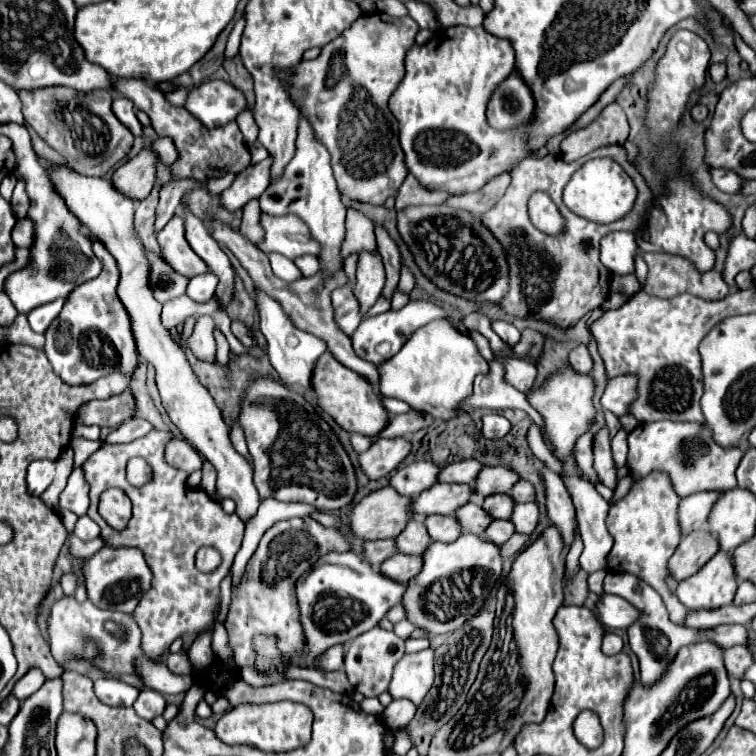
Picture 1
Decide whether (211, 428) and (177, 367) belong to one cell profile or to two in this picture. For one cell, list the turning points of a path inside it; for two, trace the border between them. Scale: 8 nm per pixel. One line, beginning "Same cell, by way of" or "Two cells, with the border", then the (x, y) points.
Same cell, by way of (190, 399)

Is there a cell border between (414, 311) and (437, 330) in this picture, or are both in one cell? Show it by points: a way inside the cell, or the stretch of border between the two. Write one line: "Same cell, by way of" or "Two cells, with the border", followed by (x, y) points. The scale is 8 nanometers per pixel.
Two cells, with the border (379, 366), (384, 361), (394, 357), (396, 353), (399, 353), (416, 329), (435, 320), (450, 319)

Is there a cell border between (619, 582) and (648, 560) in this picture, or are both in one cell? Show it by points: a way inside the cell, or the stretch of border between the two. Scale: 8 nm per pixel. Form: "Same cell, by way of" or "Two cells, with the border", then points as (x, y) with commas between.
Two cells, with the border (608, 571), (626, 572), (643, 579), (661, 595), (672, 623), (683, 624)

